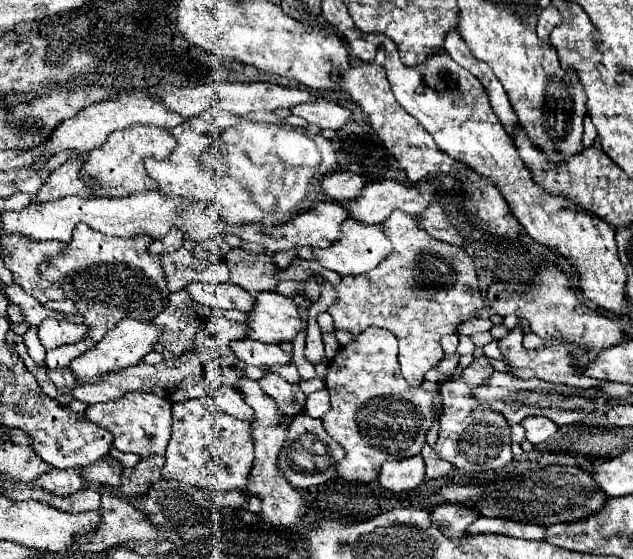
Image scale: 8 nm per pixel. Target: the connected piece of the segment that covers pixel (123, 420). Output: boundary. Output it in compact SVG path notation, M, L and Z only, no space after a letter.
M130 392L124 398L118 398L114 402L104 404L92 404L86 410L86 418L100 428L108 430L114 436L114 446L120 452L134 452L142 458L148 458L152 454L164 454L168 440L170 440L170 408L172 404L156 394L148 392Z

